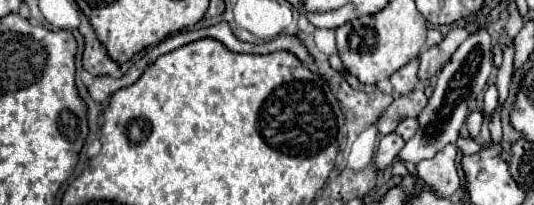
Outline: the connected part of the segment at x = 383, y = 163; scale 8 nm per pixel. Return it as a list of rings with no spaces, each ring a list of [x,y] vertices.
[[[390,133],[386,137],[380,139],[380,145],[378,145],[378,151],[376,151],[376,157],[374,157],[374,165],[378,171],[386,169],[398,155],[398,151],[404,147],[404,141],[402,137],[398,137],[396,133]]]

